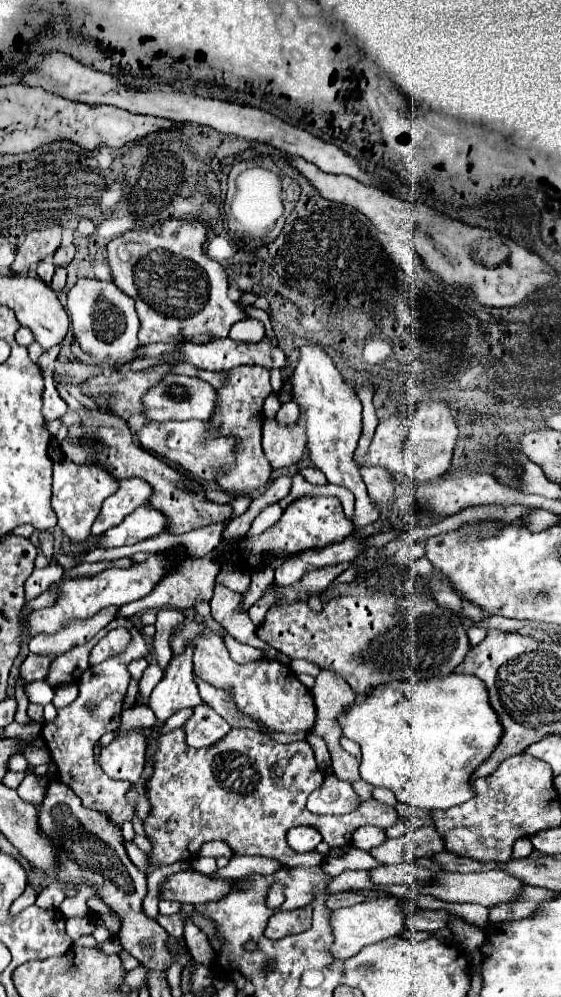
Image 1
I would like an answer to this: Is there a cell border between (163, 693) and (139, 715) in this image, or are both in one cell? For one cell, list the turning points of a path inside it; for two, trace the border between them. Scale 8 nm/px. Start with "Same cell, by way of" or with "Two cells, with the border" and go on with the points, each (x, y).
Two cells, with the border (148, 705), (150, 707), (150, 710), (154, 712), (154, 714), (156, 715), (157, 720), (154, 726), (152, 726), (150, 729)

